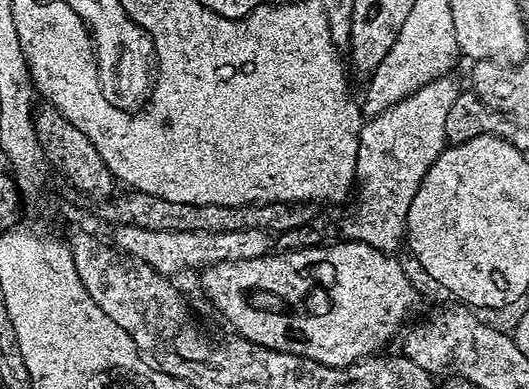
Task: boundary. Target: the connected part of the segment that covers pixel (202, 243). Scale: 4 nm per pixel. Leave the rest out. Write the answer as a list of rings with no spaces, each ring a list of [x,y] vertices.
[[[125,225],[124,227],[116,226],[114,231],[114,246],[122,254],[134,259],[137,263],[149,265],[158,275],[168,277],[176,277],[175,275],[181,274],[182,271],[191,271],[194,267],[202,269],[225,261],[249,261],[253,257],[272,254],[273,251],[272,232],[261,229],[240,229],[237,233],[157,233],[157,229],[137,229],[137,225]]]

